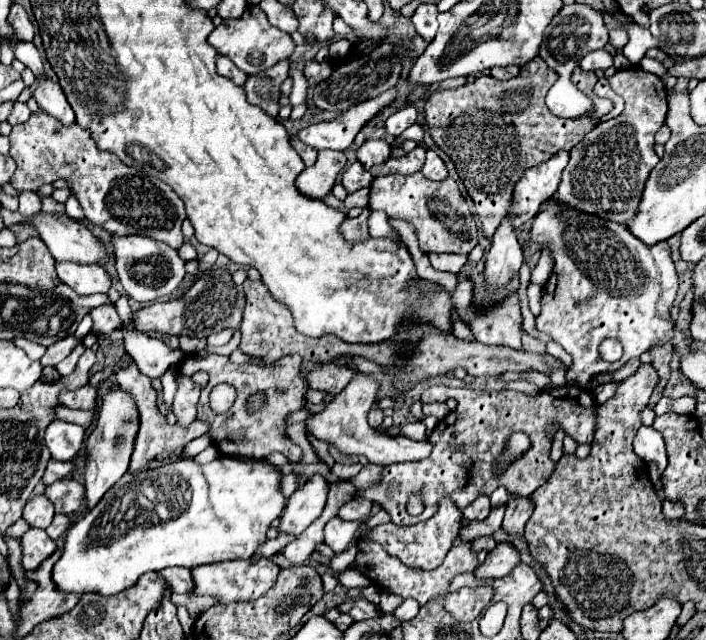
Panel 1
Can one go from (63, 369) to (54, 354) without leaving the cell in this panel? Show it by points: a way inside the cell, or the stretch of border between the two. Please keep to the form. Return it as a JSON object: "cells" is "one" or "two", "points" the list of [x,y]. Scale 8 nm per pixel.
{"cells":"two","points":[[55,366],[58,366],[81,342]]}

